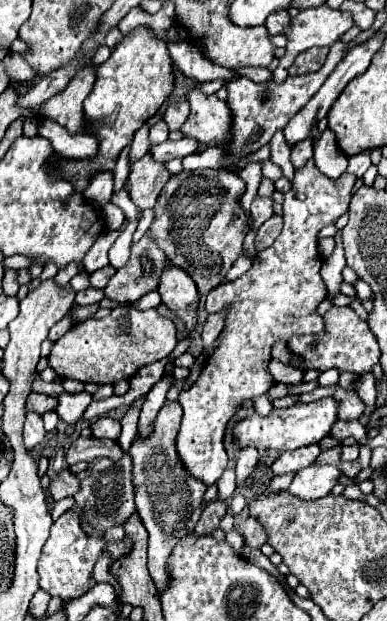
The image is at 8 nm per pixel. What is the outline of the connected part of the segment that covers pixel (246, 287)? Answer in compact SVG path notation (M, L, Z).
M307 160L307 164L299 170L295 170L293 188L285 194L283 202L283 232L273 242L273 246L261 250L253 258L253 266L237 280L223 282L215 290L211 290L205 296L205 310L209 314L215 312L227 312L225 314L225 328L221 332L221 342L213 350L213 354L207 358L207 364L203 366L199 378L179 394L179 404L183 406L183 422L181 430L177 434L177 452L185 464L185 468L199 480L203 480L207 486L217 482L227 466L227 452L225 452L225 430L227 422L241 410L245 400L255 400L259 396L265 396L269 388L275 384L275 378L269 372L271 362L271 348L277 340L289 342L293 336L313 336L321 338L325 334L325 318L317 314L317 306L325 300L327 288L319 274L323 260L319 260L319 232L321 228L335 224L339 216L343 216L349 208L349 200L355 186L355 174L345 172L341 178L331 180L325 174L321 174L315 166L315 160Z

